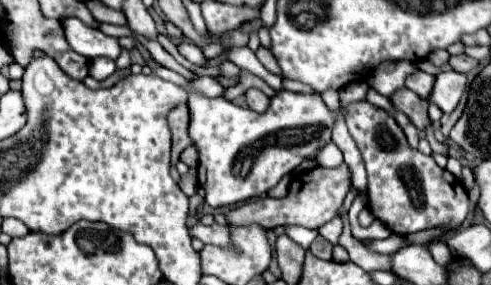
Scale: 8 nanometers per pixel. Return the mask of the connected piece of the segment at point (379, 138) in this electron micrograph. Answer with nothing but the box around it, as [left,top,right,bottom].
[345,102,469,236]

